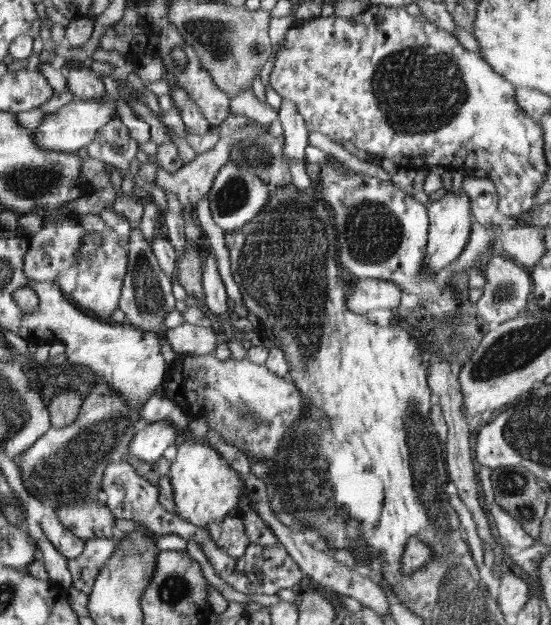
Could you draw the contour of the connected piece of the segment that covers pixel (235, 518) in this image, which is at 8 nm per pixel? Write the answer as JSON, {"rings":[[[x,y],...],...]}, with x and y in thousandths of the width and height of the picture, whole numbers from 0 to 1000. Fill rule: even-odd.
{"rings":[[[428,808],[396,842],[379,846],[387,866],[426,894],[441,891],[456,870],[439,838],[439,824],[443,816]]]}

